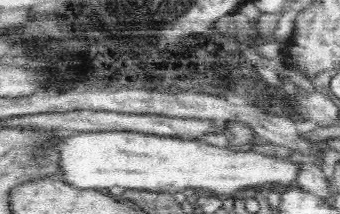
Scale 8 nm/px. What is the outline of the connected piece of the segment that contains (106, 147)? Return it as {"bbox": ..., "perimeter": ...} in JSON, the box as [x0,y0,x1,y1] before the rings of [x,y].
{"bbox":[57,131,301,197],"perimeter":[[[135,131],[70,132],[57,144],[58,178],[79,189],[118,186],[123,189],[171,193],[180,197],[185,188],[205,188],[205,193],[231,192],[261,184],[291,184],[301,166],[283,162],[285,156],[261,156],[261,153],[233,152],[228,147],[205,143],[204,139],[182,139]]]}

